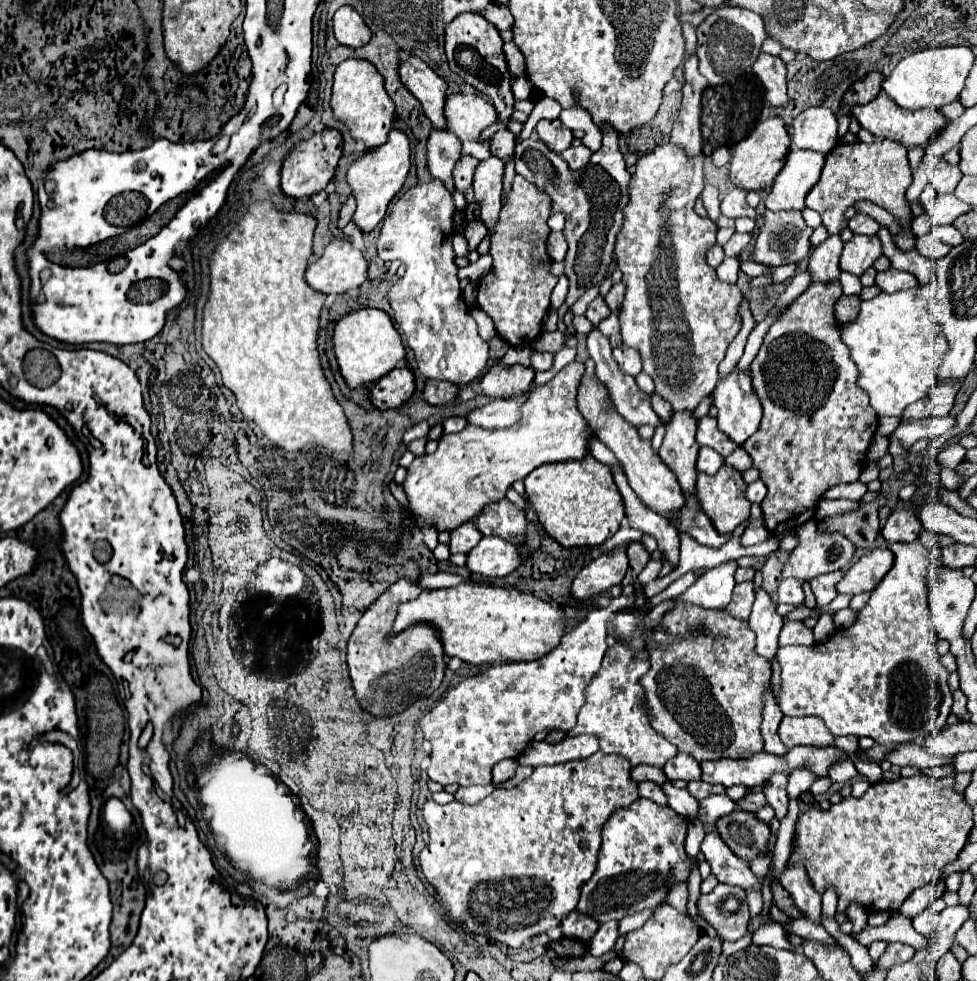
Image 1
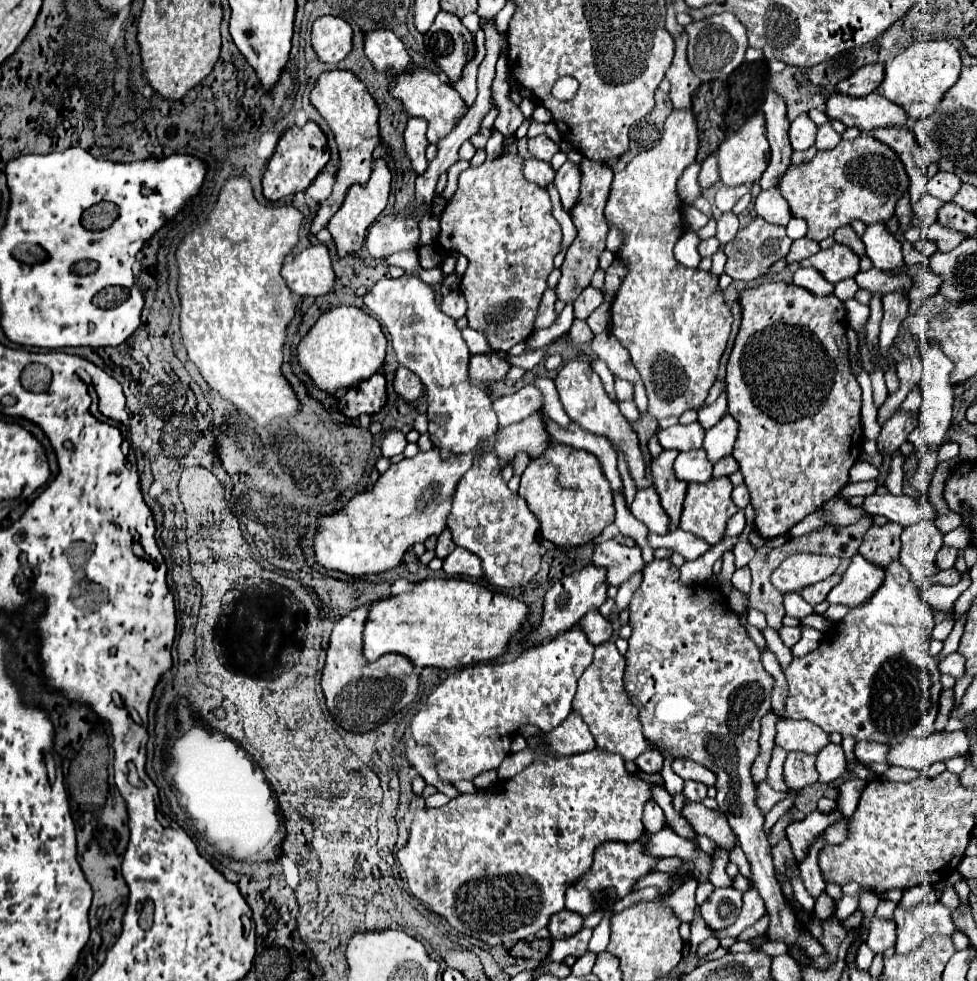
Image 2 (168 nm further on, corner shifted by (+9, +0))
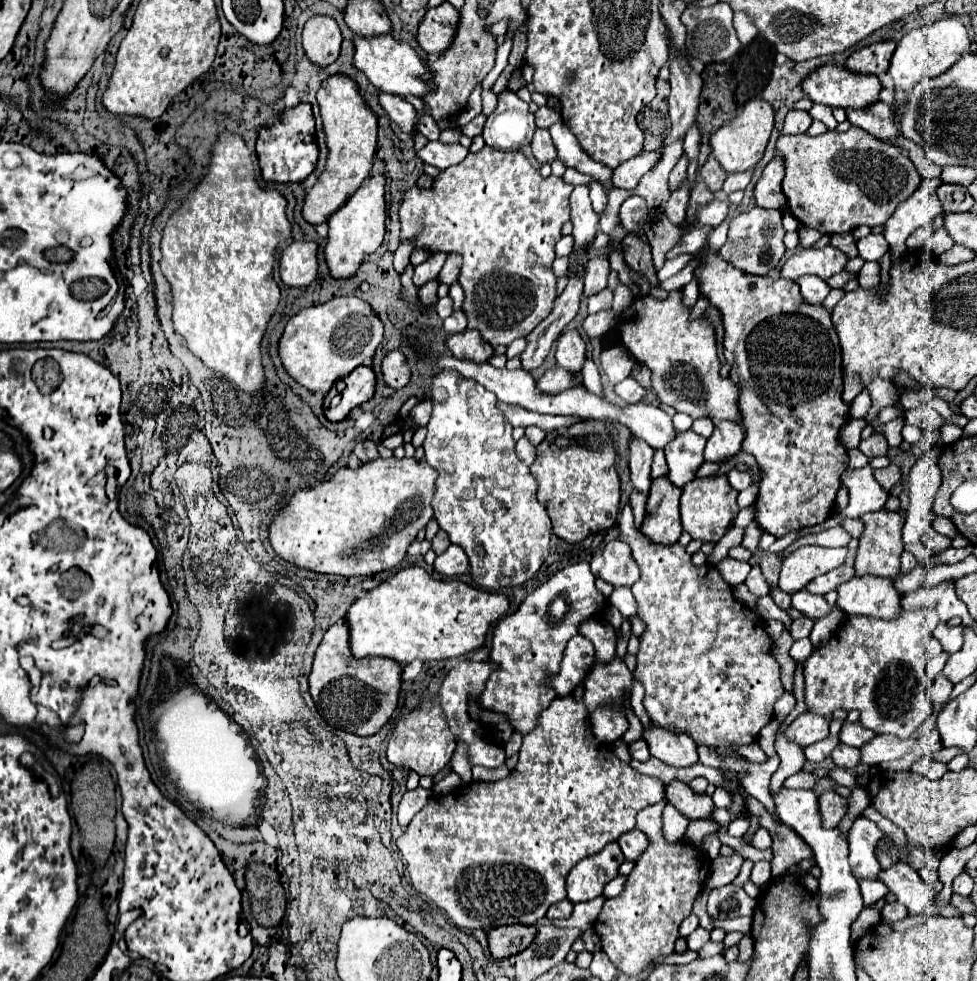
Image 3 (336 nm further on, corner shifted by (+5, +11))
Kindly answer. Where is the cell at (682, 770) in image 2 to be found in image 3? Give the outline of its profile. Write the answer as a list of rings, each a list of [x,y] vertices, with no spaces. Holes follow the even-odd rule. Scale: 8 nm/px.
[[[654,726],[650,732],[644,730],[644,740],[650,746],[650,754],[670,766],[694,766],[698,764],[696,742],[686,734],[676,734]]]

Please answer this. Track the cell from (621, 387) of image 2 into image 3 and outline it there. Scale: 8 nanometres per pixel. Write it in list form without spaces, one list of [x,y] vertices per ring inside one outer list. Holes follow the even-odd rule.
[[[612,346],[612,348],[604,350],[600,360],[602,360],[602,368],[612,384],[618,384],[624,378],[628,378],[630,370],[634,366],[634,358],[630,356],[630,352],[624,346]]]

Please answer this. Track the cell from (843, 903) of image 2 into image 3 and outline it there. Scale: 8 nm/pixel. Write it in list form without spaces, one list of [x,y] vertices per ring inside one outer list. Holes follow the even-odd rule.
[[[856,818],[850,828],[850,868],[858,880],[876,880],[882,866],[874,856],[874,846],[882,838],[882,830],[868,818]]]

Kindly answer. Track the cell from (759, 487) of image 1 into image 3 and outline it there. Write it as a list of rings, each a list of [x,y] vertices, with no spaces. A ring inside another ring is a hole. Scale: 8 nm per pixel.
[[[730,470],[730,472],[728,472],[728,482],[730,482],[730,486],[732,486],[734,490],[738,490],[738,492],[746,490],[746,488],[752,484],[750,476],[748,476],[746,472],[738,472],[738,470]]]

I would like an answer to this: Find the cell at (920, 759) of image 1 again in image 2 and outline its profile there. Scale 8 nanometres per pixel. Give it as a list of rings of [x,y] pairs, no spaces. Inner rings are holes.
[[[858,741],[854,745],[854,755],[858,761],[862,763],[874,763],[874,761],[886,761],[886,753],[888,753],[888,745],[874,745],[868,741]]]

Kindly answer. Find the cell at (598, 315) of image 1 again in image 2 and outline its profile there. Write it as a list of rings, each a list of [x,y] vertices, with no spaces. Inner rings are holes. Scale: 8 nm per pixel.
[[[586,287],[580,293],[580,297],[574,301],[574,317],[576,319],[586,319],[602,301],[604,301],[602,291],[598,291],[594,287]]]

